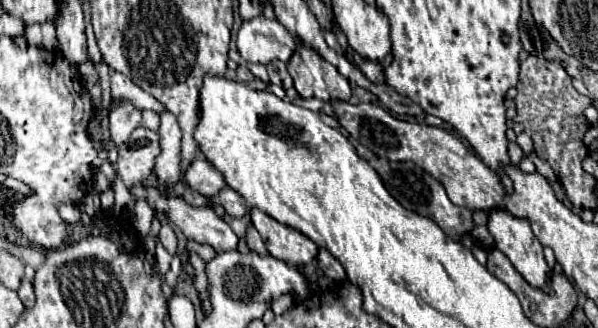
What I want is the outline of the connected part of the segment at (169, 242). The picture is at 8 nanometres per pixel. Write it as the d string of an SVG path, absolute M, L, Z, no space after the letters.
M164 220L164 222L162 222L162 228L160 228L160 242L162 242L162 246L164 246L170 254L174 254L174 252L176 252L178 240L176 240L176 234L174 234L174 230L170 228L168 220Z

